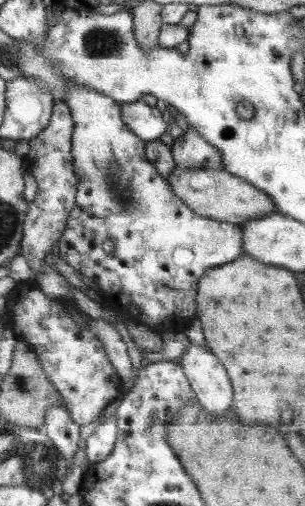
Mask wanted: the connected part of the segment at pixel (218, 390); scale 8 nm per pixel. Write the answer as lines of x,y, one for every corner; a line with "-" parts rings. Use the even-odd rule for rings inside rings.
191,343
180,357
180,364
191,379
194,397
213,417
224,414
232,406
234,390
220,358
210,347

